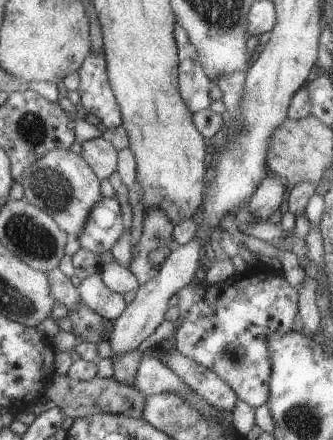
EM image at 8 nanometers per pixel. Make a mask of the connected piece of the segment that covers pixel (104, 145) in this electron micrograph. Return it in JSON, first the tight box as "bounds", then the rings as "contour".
{"bounds":[82,137,117,181],"contour":[[[104,137],[90,139],[82,145],[82,158],[101,181],[117,170],[117,150]]]}

